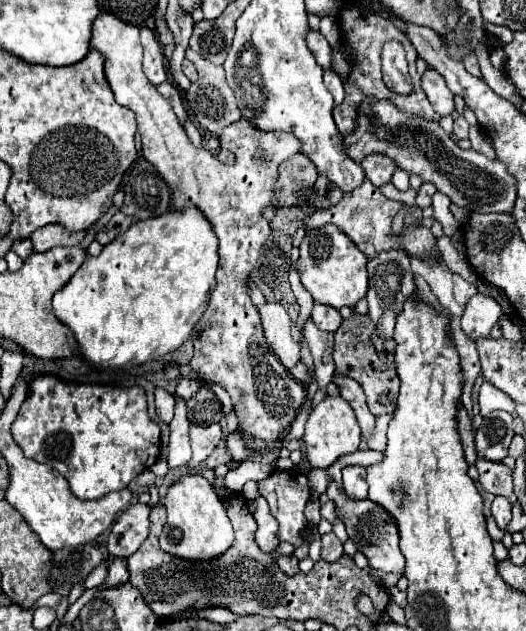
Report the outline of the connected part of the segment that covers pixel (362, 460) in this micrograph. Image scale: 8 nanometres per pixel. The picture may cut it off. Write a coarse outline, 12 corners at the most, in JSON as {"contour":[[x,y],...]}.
{"contour":[[358,450],[326,469],[328,497],[372,569],[404,571],[396,521],[368,499],[350,501],[342,467],[383,452]]}

